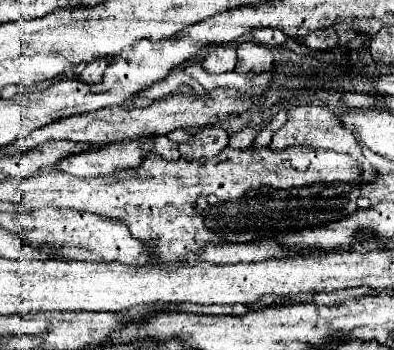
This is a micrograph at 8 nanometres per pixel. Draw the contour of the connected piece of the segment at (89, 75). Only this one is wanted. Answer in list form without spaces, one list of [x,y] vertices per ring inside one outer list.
[[[98,59],[98,61],[94,61],[94,63],[88,63],[88,67],[86,67],[79,76],[69,75],[68,78],[80,80],[82,83],[96,85],[96,83],[100,83],[100,75],[104,73],[104,69],[106,69],[104,59]]]

